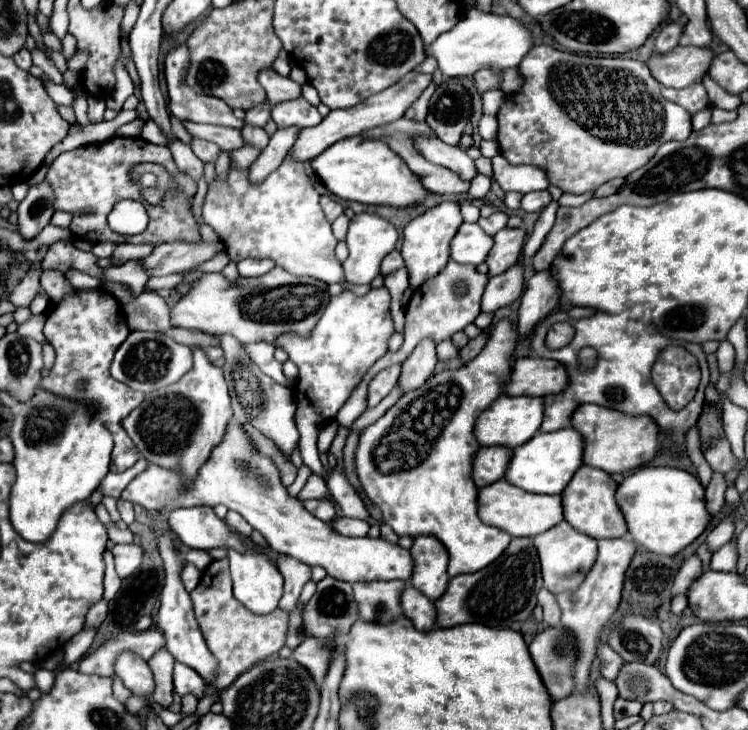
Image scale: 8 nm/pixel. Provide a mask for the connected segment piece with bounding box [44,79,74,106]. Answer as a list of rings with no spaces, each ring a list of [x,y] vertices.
[[[44,80],[44,85],[48,95],[52,100],[58,104],[58,102],[63,102],[63,105],[70,106],[74,100],[74,93],[69,90],[65,85],[55,84],[51,80]]]

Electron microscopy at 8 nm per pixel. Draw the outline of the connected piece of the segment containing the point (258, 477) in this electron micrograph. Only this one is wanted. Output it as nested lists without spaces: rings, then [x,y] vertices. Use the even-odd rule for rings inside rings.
[[[229,422],[223,442],[213,448],[211,458],[199,470],[195,484],[185,486],[183,476],[177,470],[159,468],[149,464],[139,476],[135,476],[121,498],[131,504],[139,504],[145,510],[175,510],[181,506],[217,506],[223,504],[227,510],[241,514],[255,530],[259,530],[269,546],[279,554],[289,554],[309,566],[321,566],[329,576],[343,582],[371,582],[371,580],[405,580],[409,582],[413,572],[413,556],[399,544],[391,544],[379,538],[349,538],[333,530],[329,522],[323,522],[309,514],[299,498],[291,498],[287,488],[281,484],[275,464],[261,456],[245,430],[237,422]]]

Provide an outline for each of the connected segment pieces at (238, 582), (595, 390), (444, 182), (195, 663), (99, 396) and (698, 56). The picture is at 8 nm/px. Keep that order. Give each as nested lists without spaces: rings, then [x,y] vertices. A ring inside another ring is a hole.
[[[253,548],[245,552],[227,550],[229,564],[231,564],[231,578],[233,578],[233,594],[235,598],[245,604],[255,614],[269,614],[279,606],[279,598],[283,594],[283,576],[279,574],[275,564],[269,564],[269,558],[263,552],[253,552]]]
[[[553,312],[549,318],[545,318],[533,332],[531,336],[531,348],[535,350],[537,356],[543,358],[551,358],[557,360],[561,364],[567,366],[569,376],[571,376],[571,384],[567,390],[563,390],[561,394],[553,394],[545,398],[545,418],[541,424],[541,432],[553,432],[553,430],[561,430],[569,424],[573,412],[585,404],[585,402],[595,402],[599,406],[605,408],[613,408],[619,412],[627,412],[627,414],[647,414],[651,418],[657,420],[657,424],[661,426],[663,432],[673,432],[675,444],[679,452],[685,452],[685,432],[697,422],[701,410],[703,410],[703,402],[705,402],[705,388],[709,382],[709,368],[707,368],[707,360],[705,354],[701,350],[699,344],[691,344],[691,342],[671,342],[671,338],[655,332],[653,326],[647,326],[643,322],[637,320],[627,320],[623,314],[605,314],[605,312],[597,312],[591,318],[585,320],[573,320],[567,312]],[[555,322],[569,322],[575,328],[575,336],[573,340],[559,348],[559,350],[549,350],[545,346],[545,336],[549,332],[549,328]],[[669,344],[679,344],[681,348],[685,348],[687,352],[691,352],[701,368],[701,384],[697,388],[695,398],[681,410],[681,412],[673,412],[665,406],[665,402],[661,400],[661,394],[657,392],[657,388],[653,388],[651,382],[651,366],[655,362],[655,356],[659,356],[659,352],[663,348],[667,348]],[[591,346],[597,350],[597,370],[579,370],[579,350]]]
[[[403,136],[403,138],[387,138],[385,140],[393,152],[397,152],[407,166],[421,176],[423,186],[429,192],[439,192],[439,194],[467,194],[471,182],[461,180],[455,172],[449,172],[449,168],[441,168],[437,164],[427,162],[415,148],[413,144]]]
[[[157,530],[157,532],[159,532],[159,552],[161,552],[161,558],[165,562],[163,568],[165,568],[165,574],[167,574],[165,586],[161,590],[161,608],[159,608],[159,614],[157,614],[157,628],[163,630],[163,634],[167,638],[167,650],[171,652],[171,656],[181,664],[191,666],[195,672],[199,672],[199,676],[205,680],[205,684],[211,686],[213,680],[215,680],[215,674],[217,674],[217,660],[215,660],[215,656],[211,656],[211,652],[209,652],[209,648],[203,640],[203,634],[201,634],[199,624],[197,624],[195,614],[193,614],[193,604],[191,604],[189,592],[185,590],[185,586],[179,578],[185,560],[177,554],[169,536],[163,534],[161,530]]]
[[[75,290],[75,294],[67,296],[53,308],[53,312],[47,314],[43,332],[47,342],[55,348],[57,358],[49,376],[41,380],[41,390],[53,392],[55,396],[65,396],[67,400],[77,400],[91,408],[93,420],[103,424],[103,428],[107,428],[115,440],[109,470],[125,472],[139,460],[139,452],[129,440],[121,422],[143,402],[143,394],[113,380],[109,374],[115,350],[129,336],[129,326],[125,322],[125,314],[121,312],[119,300],[115,296],[107,296],[103,290]],[[81,380],[87,380],[83,390],[79,388]]]
[[[677,46],[665,56],[653,54],[647,60],[651,74],[663,86],[685,88],[695,82],[701,82],[715,52],[709,48],[693,48],[693,46]]]

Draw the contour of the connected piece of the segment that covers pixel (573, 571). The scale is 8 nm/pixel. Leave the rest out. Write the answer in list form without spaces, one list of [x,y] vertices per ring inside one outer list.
[[[565,520],[561,524],[553,526],[551,530],[535,536],[533,544],[535,544],[537,552],[539,552],[545,588],[549,592],[553,592],[553,594],[579,588],[579,584],[583,582],[583,578],[587,576],[587,572],[591,570],[591,566],[595,564],[595,558],[597,558],[597,540],[587,536],[587,534],[577,532]]]

